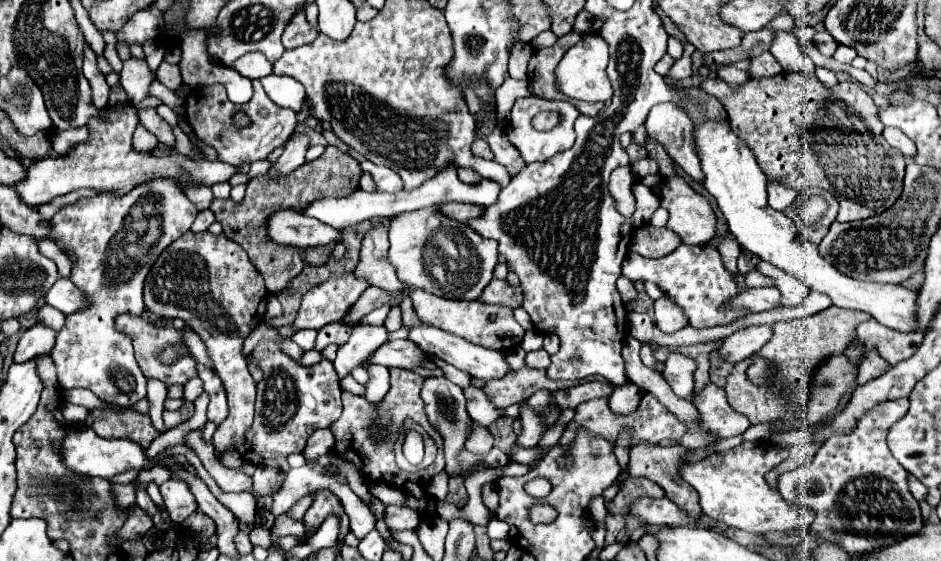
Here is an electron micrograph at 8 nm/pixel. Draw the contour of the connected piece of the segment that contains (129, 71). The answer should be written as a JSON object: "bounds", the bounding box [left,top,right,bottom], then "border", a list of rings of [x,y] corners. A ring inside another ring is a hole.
{"bounds":[121,58,155,104],"border":[[[129,58],[123,64],[123,74],[121,74],[121,86],[123,90],[135,100],[135,104],[143,102],[149,96],[149,86],[155,80],[153,72],[149,70],[145,60],[135,60]]]}

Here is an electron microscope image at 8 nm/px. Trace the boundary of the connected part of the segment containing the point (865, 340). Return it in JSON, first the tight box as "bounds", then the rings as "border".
{"bounds":[849,320,923,366],"border":[[[869,320],[855,328],[855,338],[849,346],[859,346],[863,354],[877,350],[879,356],[893,366],[901,360],[907,360],[919,348],[921,340],[923,334],[903,334],[879,324],[877,320]]]}

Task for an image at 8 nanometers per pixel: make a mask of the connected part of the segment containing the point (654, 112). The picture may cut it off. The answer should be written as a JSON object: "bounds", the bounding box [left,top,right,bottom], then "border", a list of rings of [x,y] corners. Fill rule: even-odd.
{"bounds":[645,102,703,182],"border":[[[663,102],[651,108],[645,120],[647,140],[659,142],[665,152],[695,180],[703,182],[703,172],[699,168],[699,160],[695,156],[693,140],[691,140],[691,120],[683,116],[675,104]]]}

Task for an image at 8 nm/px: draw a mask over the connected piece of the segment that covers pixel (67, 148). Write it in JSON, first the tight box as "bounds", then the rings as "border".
{"bounds":[51,126,89,156],"border":[[[83,126],[83,128],[75,128],[75,130],[57,130],[51,134],[51,146],[57,154],[61,156],[67,156],[77,144],[81,142],[87,142],[89,140],[89,128]]]}

